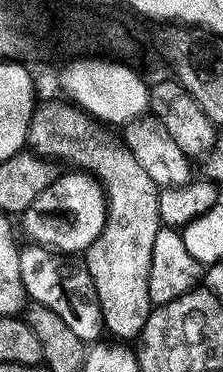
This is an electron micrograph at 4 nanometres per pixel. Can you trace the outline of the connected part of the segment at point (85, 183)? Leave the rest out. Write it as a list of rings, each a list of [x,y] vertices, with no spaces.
[[[70,171],[63,177],[55,179],[51,185],[46,185],[42,190],[34,193],[32,203],[21,214],[22,229],[31,237],[35,246],[41,247],[47,251],[55,249],[58,253],[78,253],[85,254],[86,248],[100,235],[106,222],[106,191],[102,184],[98,182],[97,177],[90,176],[85,171]]]

